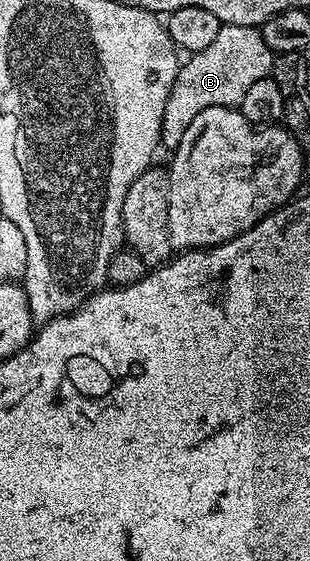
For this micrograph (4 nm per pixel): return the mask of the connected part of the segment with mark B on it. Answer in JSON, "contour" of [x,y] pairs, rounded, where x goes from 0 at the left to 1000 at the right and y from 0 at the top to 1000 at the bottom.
{"contour":[[[716,43],[706,61],[694,61],[694,75],[681,75],[668,89],[619,94],[600,105],[610,109],[581,116],[571,143],[539,175],[539,196],[526,196],[519,257],[545,267],[571,264],[590,246],[590,232],[616,225],[629,203],[681,189],[765,193],[797,160],[877,130],[884,105],[881,91],[842,66],[839,48]]]}

